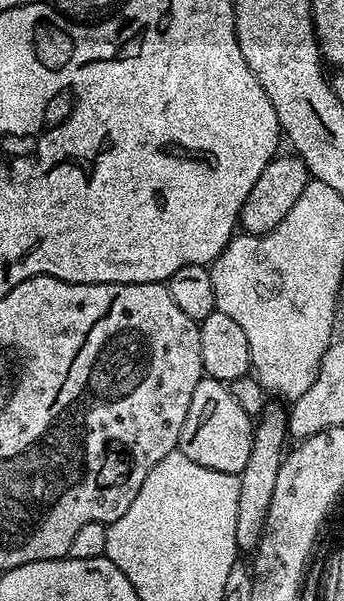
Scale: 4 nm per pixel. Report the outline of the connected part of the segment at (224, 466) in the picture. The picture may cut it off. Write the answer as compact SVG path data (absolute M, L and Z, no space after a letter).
M203 375L202 380L196 382L196 390L192 390L192 403L188 405L184 427L180 430L177 451L182 452L184 458L192 458L199 466L208 466L208 470L238 476L248 463L248 454L252 454L254 425L255 421L244 414L240 402L232 398L223 381Z

